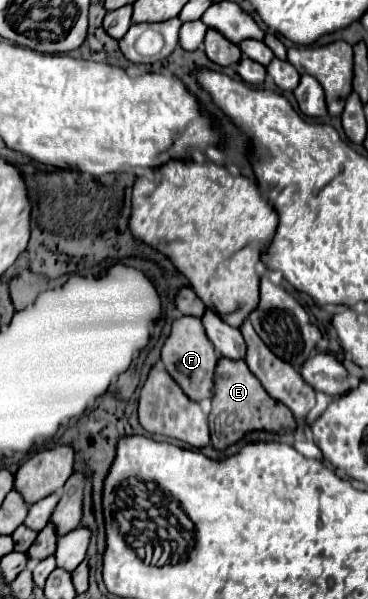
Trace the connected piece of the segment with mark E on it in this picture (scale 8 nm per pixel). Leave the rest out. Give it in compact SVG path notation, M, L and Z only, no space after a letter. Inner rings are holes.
M220 357L214 373L214 395L212 395L212 413L208 415L212 445L216 449L224 449L238 441L242 433L252 429L268 429L276 431L278 427L294 427L294 419L290 409L280 401L272 399L260 385L260 381L250 373L248 365L240 359Z

